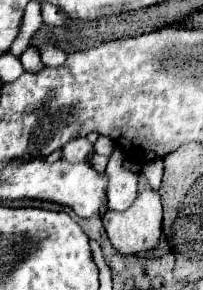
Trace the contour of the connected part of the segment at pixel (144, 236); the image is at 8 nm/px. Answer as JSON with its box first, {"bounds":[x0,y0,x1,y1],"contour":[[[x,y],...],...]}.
{"bounds":[102,190,162,254],"contour":[[[144,190],[138,194],[136,202],[124,210],[124,212],[114,212],[108,210],[102,216],[106,234],[112,242],[112,246],[120,252],[120,254],[138,254],[144,250],[152,250],[158,244],[160,238],[160,230],[162,230],[162,204],[160,204],[160,194],[154,190]]]}

